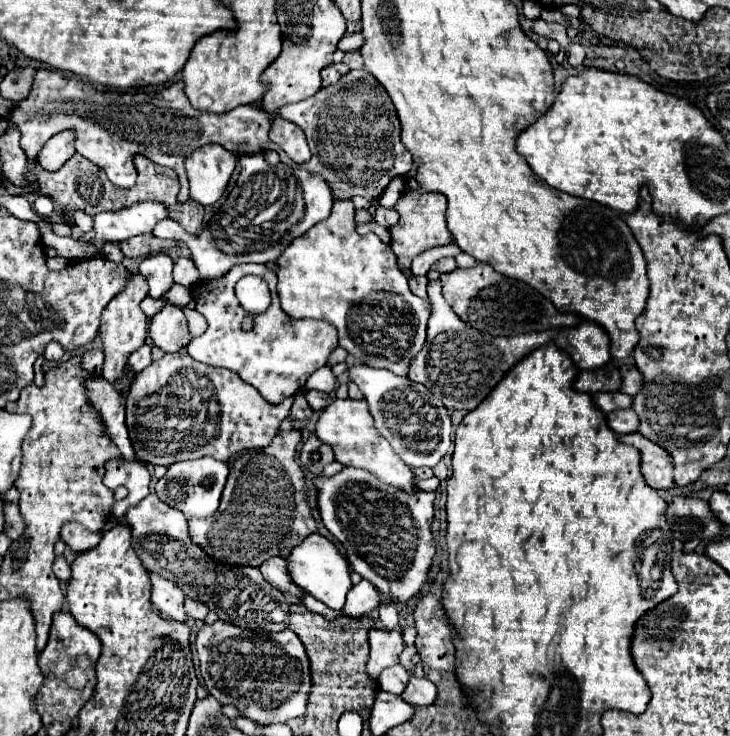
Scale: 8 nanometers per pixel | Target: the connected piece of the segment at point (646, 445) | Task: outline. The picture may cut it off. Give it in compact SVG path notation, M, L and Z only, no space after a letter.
M630 433L620 437L622 443L634 445L642 453L642 475L646 483L654 489L672 489L676 487L674 483L674 461L670 453L666 453L660 445L648 441L640 433Z

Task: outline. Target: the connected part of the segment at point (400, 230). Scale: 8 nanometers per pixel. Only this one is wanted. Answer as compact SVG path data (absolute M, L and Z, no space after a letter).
M408 191L398 199L394 209L400 213L400 221L390 229L390 235L392 235L390 247L398 257L400 270L410 278L412 276L410 265L414 257L418 257L420 253L432 247L448 245L452 241L452 233L446 227L446 197L442 193Z

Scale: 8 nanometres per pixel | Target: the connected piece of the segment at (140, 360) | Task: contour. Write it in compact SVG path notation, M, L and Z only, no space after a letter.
M142 345L138 351L134 351L132 355L130 355L130 359L128 359L128 365L134 369L134 373L140 373L144 367L148 367L150 365L150 345Z

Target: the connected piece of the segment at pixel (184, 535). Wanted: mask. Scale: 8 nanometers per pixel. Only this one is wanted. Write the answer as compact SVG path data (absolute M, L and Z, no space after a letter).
M156 493L142 499L140 505L130 507L124 521L132 527L132 547L142 565L150 573L160 573L160 577L176 583L186 597L206 603L208 609L218 615L218 619L242 629L260 629L266 633L288 627L286 597L276 587L268 585L264 577L260 577L258 567L230 567L208 557L204 549L190 539L186 517L180 511L164 505Z

